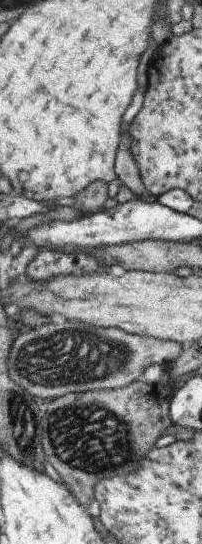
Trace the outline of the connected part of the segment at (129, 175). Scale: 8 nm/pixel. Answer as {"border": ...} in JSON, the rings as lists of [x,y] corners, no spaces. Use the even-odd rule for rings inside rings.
{"border":[[[127,131],[120,133],[120,145],[116,151],[116,163],[114,163],[114,173],[118,180],[135,194],[136,197],[148,196],[148,191],[144,189],[136,164],[130,155],[130,136]]]}

